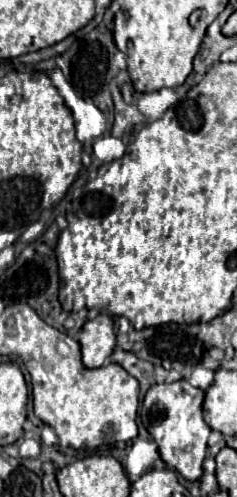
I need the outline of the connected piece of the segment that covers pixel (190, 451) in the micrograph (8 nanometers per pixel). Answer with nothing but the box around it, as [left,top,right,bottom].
[141,382,211,480]

